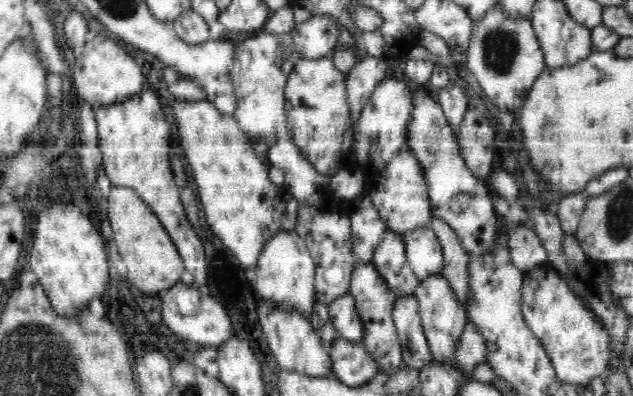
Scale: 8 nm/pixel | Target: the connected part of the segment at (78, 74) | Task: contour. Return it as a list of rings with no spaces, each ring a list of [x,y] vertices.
[[[97,34],[93,40],[84,42],[83,52],[75,59],[71,78],[75,85],[74,93],[93,108],[111,108],[123,104],[147,86],[139,62],[125,51],[124,46],[119,46],[118,42],[105,34]]]

